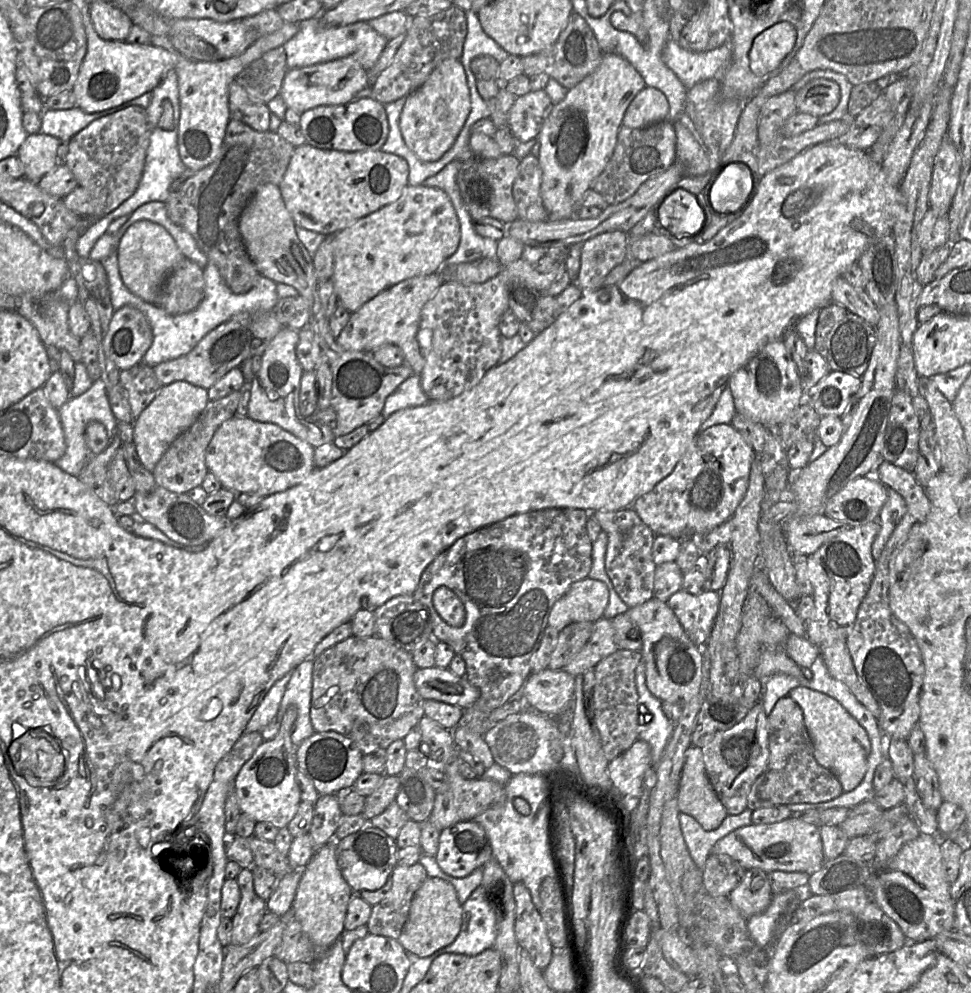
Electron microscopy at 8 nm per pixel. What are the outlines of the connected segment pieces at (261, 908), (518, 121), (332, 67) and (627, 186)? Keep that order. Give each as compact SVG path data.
M243 868L236 880L241 900L232 918L231 945L248 943L259 933L259 924L267 912L266 901L254 890L252 869Z
M544 89L518 96L508 112L508 125L518 142L537 139L554 103Z
M353 57L288 69L281 84L279 95L287 108L298 114L323 105L343 105L355 98L362 89L370 86L368 71Z
M669 119L645 128L621 125L617 143L605 169L591 183L590 188L601 194L608 204L617 204L634 195L648 179L666 171L676 161L676 133Z

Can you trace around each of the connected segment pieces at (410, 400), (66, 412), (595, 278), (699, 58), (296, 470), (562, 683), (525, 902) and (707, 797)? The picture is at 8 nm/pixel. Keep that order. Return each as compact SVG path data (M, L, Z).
M412 374L387 397L381 415L386 419L398 410L421 406L428 401L421 387L420 375Z
M82 362L75 363L75 377L73 387L70 389L70 398L58 409L60 422L64 432L66 450L61 458L54 464L67 474L78 477L82 468L92 455L85 443L86 426L93 421L100 422L106 429L109 441L116 434L116 420L107 398L105 383L100 379L92 381L86 367Z
M615 230L598 234L582 243L580 270L575 283L583 291L604 286L607 275L628 258L628 234Z
M668 39L662 50L663 62L687 90L699 82L719 77L728 67L731 57L729 42L707 52L692 52Z
M236 415L214 433L206 449L205 462L225 489L235 494L254 493L263 497L299 484L315 469L311 445L276 424Z
M544 669L532 673L520 694L531 708L540 713L558 716L572 708L575 676L565 670Z
M513 883L513 896L516 906L514 932L517 943L529 953L534 965L543 971L553 957L553 946L545 923L523 883Z
M690 745L684 756L676 793L678 809L692 816L704 830L715 830L728 814L708 779L702 750Z

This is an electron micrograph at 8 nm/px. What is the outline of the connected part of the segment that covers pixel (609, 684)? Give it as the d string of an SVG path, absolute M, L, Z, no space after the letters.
M618 649L594 667L594 723L599 732L603 752L609 762L626 751L638 739L639 700L635 669L641 659L640 651Z

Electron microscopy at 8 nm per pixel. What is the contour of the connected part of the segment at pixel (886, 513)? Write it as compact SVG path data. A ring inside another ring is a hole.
M887 487L887 500L879 514L880 531L872 544L872 557L874 561L879 559L888 539L906 511L907 505L902 496L891 487Z

